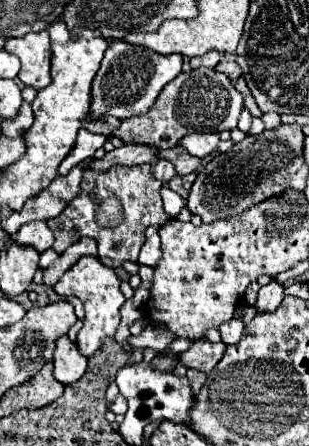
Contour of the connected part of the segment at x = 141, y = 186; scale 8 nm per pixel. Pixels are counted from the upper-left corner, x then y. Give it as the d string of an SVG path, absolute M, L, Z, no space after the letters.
M152 164L140 166L116 166L104 174L84 172L82 194L76 196L60 216L48 220L48 228L54 232L54 250L64 252L82 236L90 236L98 244L98 260L104 266L120 268L124 262L136 262L140 246L144 244L144 230L148 226L162 226L170 216L162 208L160 198L162 182L154 178Z

